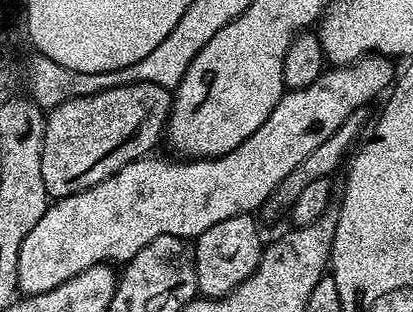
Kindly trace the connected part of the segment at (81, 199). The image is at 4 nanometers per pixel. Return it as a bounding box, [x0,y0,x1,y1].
[18,55,396,296]

